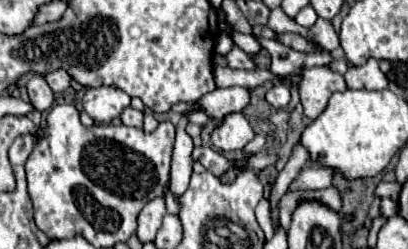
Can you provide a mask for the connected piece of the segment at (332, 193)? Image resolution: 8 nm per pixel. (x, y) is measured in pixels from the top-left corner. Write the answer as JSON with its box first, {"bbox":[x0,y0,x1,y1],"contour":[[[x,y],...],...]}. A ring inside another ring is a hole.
{"bbox":[311,187,343,211],"contour":[[[327,187],[323,191],[313,191],[311,195],[319,195],[319,199],[323,199],[323,203],[327,203],[327,207],[335,207],[335,211],[339,211],[343,207],[341,193],[339,193],[337,187]]]}

